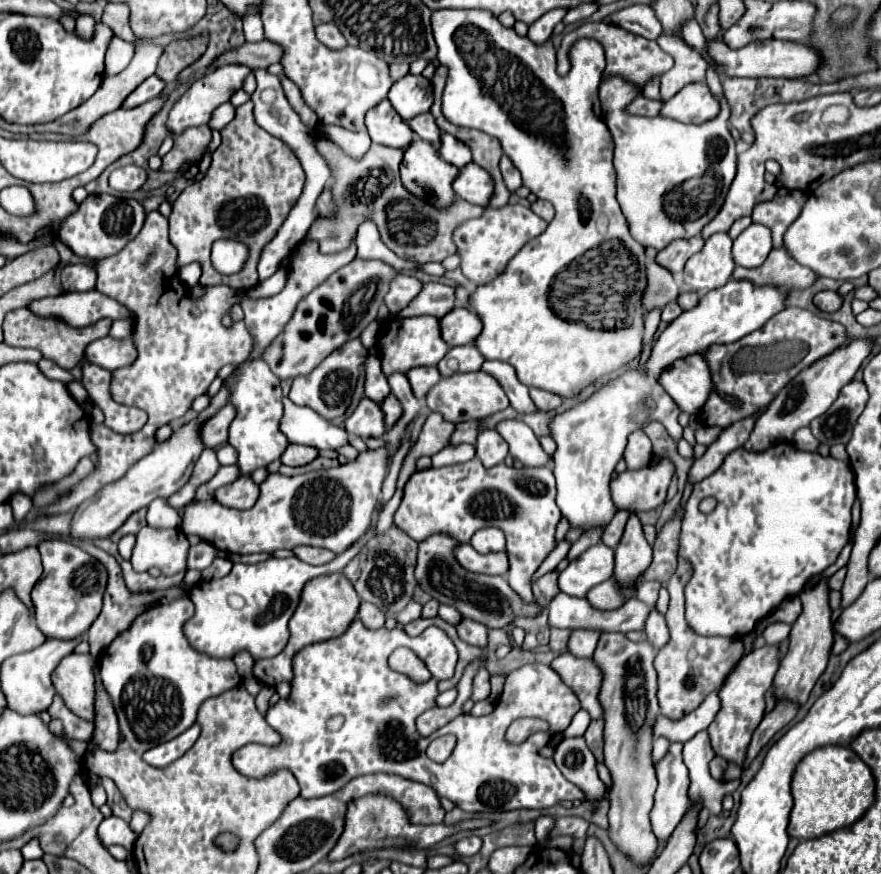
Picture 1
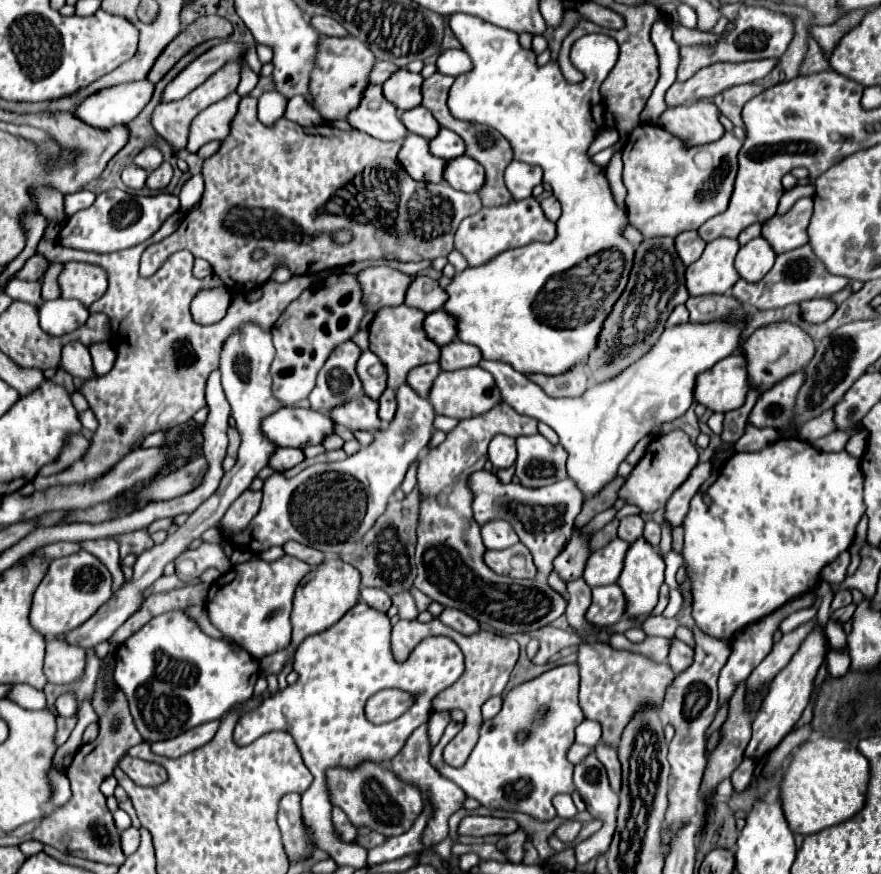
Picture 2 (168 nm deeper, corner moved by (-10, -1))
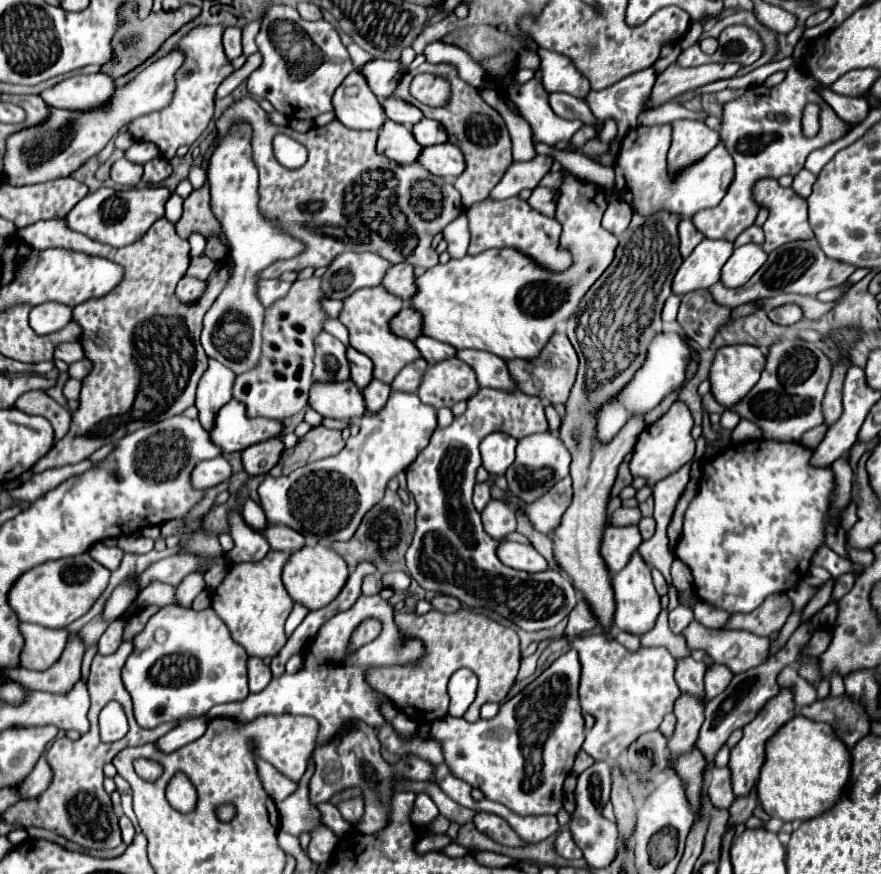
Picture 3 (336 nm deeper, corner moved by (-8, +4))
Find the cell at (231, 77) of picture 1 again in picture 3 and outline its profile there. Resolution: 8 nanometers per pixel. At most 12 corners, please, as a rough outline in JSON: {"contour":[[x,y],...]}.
{"contour":[[222,25],[196,27],[162,111],[130,123],[164,159],[190,147],[214,115],[216,89],[234,71]]}

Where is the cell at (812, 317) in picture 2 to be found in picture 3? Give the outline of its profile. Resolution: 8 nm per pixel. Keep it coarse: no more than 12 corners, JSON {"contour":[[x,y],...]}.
{"contour":[[794,303],[770,309],[774,323],[794,325],[802,319],[802,309]]}

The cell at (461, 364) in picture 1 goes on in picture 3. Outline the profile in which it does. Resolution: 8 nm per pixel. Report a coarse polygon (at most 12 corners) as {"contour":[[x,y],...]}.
{"contour":[[422,335],[414,343],[430,365],[456,357],[456,347]]}

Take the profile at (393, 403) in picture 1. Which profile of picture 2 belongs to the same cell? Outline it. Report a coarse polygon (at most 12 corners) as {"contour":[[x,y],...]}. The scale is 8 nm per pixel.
{"contour":[[386,388],[378,398],[378,416],[382,426],[396,414],[396,394]]}

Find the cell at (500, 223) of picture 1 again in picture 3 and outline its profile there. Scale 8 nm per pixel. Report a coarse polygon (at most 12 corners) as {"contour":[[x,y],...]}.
{"contour":[[520,197],[466,209],[470,255],[514,247],[550,269],[572,263],[558,249],[554,217]]}

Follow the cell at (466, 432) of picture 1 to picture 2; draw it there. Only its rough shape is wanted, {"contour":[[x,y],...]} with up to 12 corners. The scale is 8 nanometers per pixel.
{"contour":[[500,402],[418,460],[414,586],[504,634],[566,612],[546,578],[500,576],[468,476],[496,434],[538,432]]}

